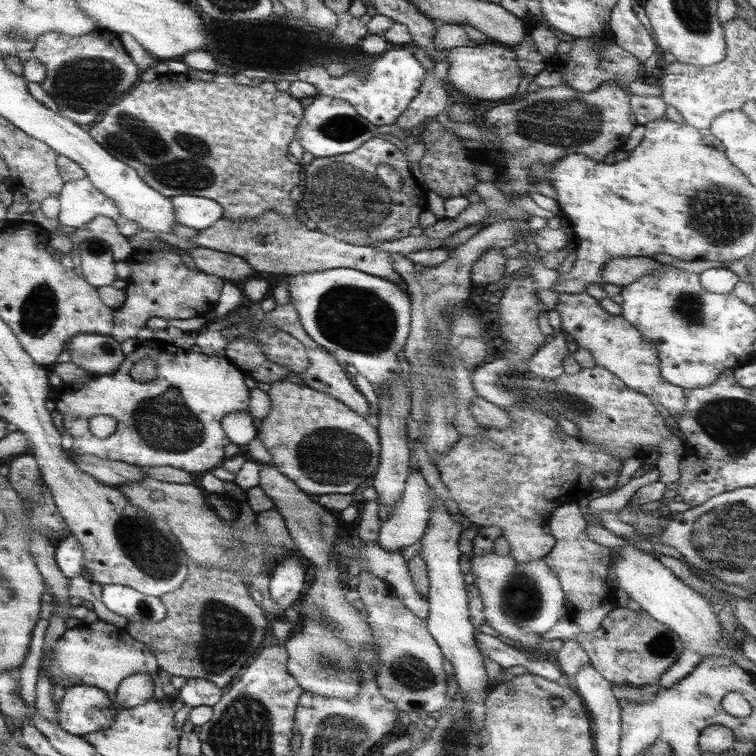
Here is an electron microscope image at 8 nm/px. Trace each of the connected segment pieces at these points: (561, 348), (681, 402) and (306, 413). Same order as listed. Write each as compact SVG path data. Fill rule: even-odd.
M558 334L552 342L543 345L526 366L536 378L546 383L554 382L564 373L564 360L570 356L573 356L573 348L563 334Z
M588 293L559 294L555 305L561 320L561 328L568 332L575 341L574 347L588 350L596 363L596 367L606 368L614 374L626 387L644 394L650 401L660 402L662 406L676 417L686 407L686 394L684 389L666 382L660 374L660 360L656 354L654 344L650 339L645 339L634 326L622 315L608 313Z
M288 378L280 380L270 385L270 390L267 392L271 404L270 413L262 422L258 422L257 436L263 442L268 452L272 455L270 464L274 465L284 476L292 480L301 492L308 495L324 495L324 494L351 494L354 493L361 483L364 483L369 476L373 476L379 463L380 441L377 434L377 429L370 424L366 418L362 418L360 414L356 414L354 410L350 410L343 402L335 400L326 394L317 392L308 386L305 386L296 379Z

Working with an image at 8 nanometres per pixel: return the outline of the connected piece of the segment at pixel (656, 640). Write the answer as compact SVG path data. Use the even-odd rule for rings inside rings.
M617 605L604 618L598 630L590 633L580 632L580 628L567 615L562 617L548 633L544 633L542 638L544 640L554 640L554 638L562 641L576 640L588 654L592 668L595 668L598 674L609 680L612 685L637 688L642 688L646 684L655 684L660 676L676 662L684 647L680 638L670 628L655 621L643 610L634 612Z

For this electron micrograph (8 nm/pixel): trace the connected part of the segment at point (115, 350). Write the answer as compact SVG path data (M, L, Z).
M79 334L70 339L67 350L71 362L92 376L114 374L125 358L111 335Z

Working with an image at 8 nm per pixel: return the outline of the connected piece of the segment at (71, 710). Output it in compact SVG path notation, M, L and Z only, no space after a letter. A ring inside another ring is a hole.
M85 684L72 685L65 688L59 703L59 727L82 737L89 732L107 729L115 721L117 711L117 704L101 688Z

